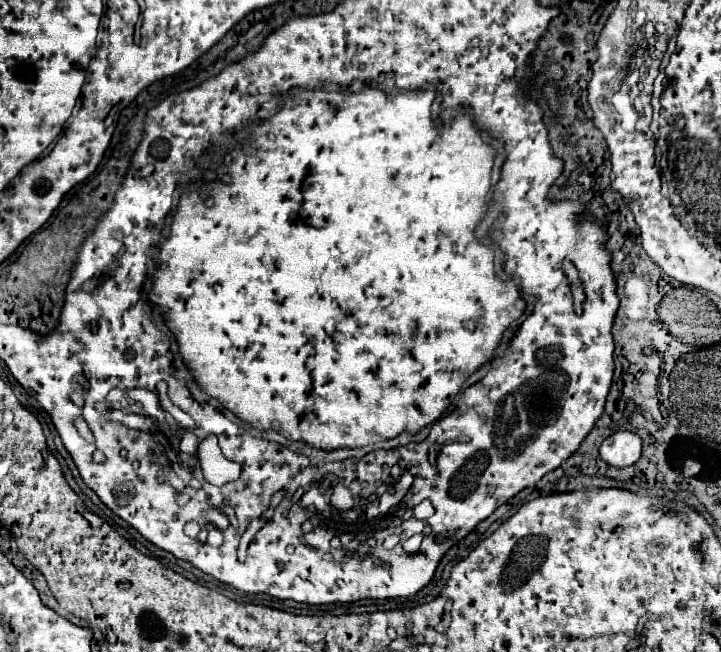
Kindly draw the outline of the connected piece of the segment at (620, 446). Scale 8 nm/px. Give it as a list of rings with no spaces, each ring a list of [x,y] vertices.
[[[620,430],[608,436],[600,446],[600,456],[610,466],[630,466],[638,460],[642,448],[642,440],[638,434]]]

